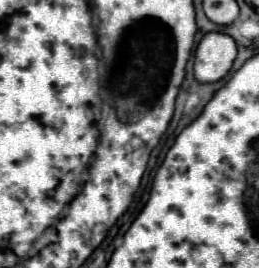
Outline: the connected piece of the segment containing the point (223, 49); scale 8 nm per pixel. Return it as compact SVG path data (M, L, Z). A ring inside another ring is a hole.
M207 33L195 51L195 79L201 83L213 83L223 79L237 57L235 39L227 33Z

